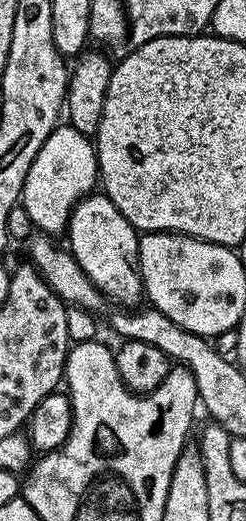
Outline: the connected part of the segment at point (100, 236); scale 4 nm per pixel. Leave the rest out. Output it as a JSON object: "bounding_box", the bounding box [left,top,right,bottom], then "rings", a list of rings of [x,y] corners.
{"bounding_box":[68,192,144,306],"rings":[[[93,192],[82,198],[69,215],[68,234],[69,250],[74,260],[98,291],[109,292],[123,306],[136,305],[133,303],[142,299],[144,284],[136,264],[140,240],[138,231],[119,214],[107,195]]]}

